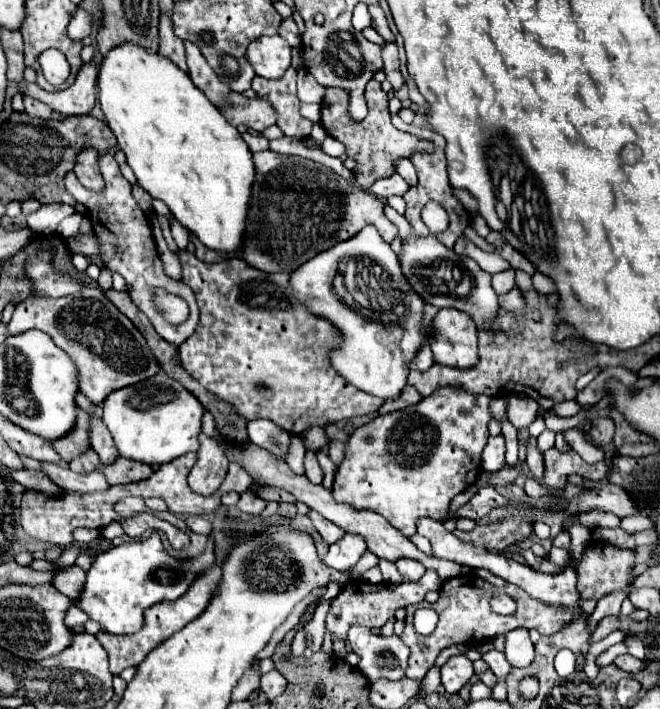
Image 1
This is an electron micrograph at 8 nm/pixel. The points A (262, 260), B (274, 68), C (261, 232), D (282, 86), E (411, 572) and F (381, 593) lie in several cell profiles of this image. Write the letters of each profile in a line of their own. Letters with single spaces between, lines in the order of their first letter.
A C
B
D
E
F

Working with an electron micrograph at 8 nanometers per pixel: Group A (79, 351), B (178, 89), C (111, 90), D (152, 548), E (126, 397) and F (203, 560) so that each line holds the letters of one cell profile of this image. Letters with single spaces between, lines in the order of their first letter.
A
B C
D F
E

